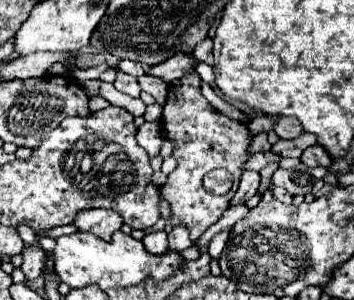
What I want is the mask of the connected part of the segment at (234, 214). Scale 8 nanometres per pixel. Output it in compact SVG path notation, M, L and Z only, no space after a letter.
M245 205L230 206L224 215L208 229L209 237L212 238L219 232L230 229L234 224L244 218L249 212L249 208Z

